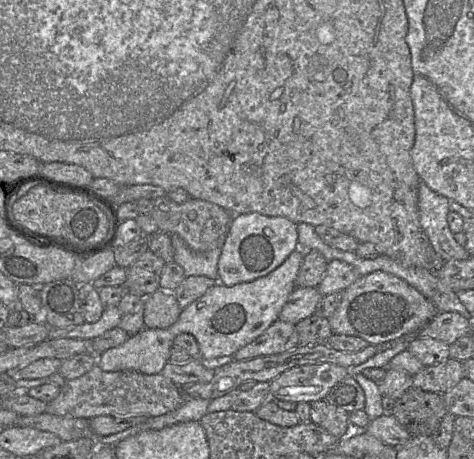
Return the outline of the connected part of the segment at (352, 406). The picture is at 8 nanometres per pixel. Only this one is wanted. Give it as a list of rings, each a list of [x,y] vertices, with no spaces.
[[[348,375],[336,383],[323,400],[348,414],[353,411],[364,410],[365,393],[354,376]]]

